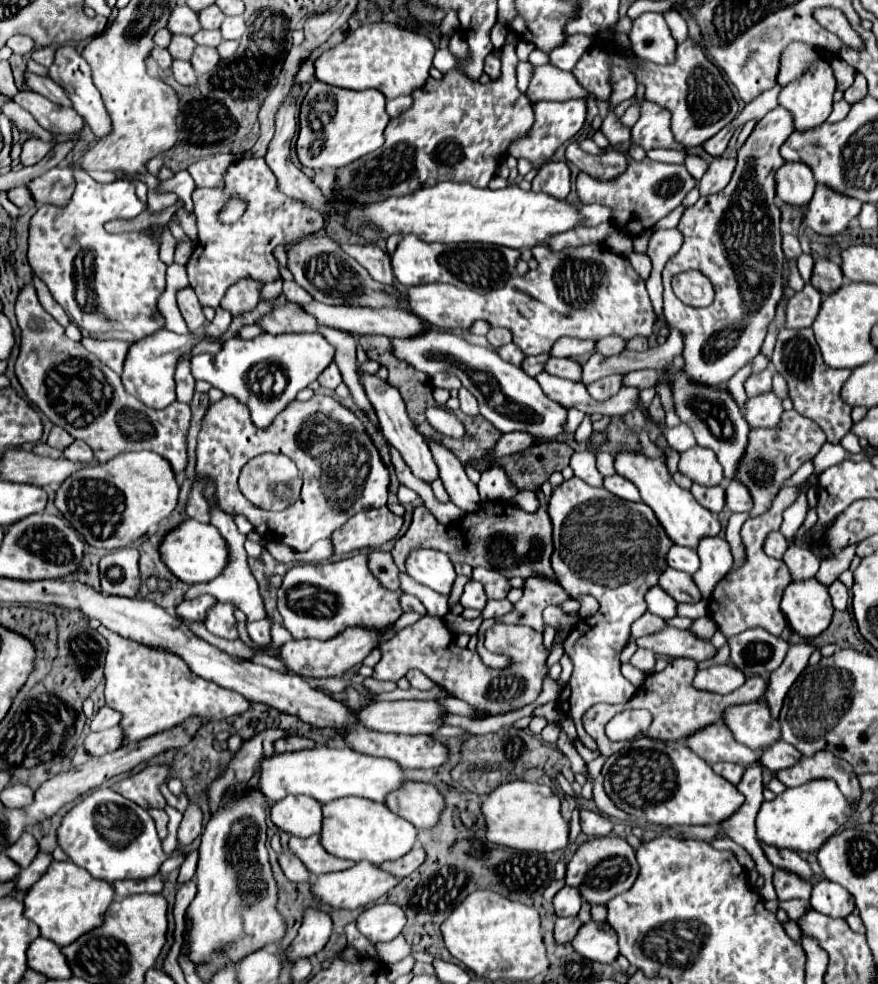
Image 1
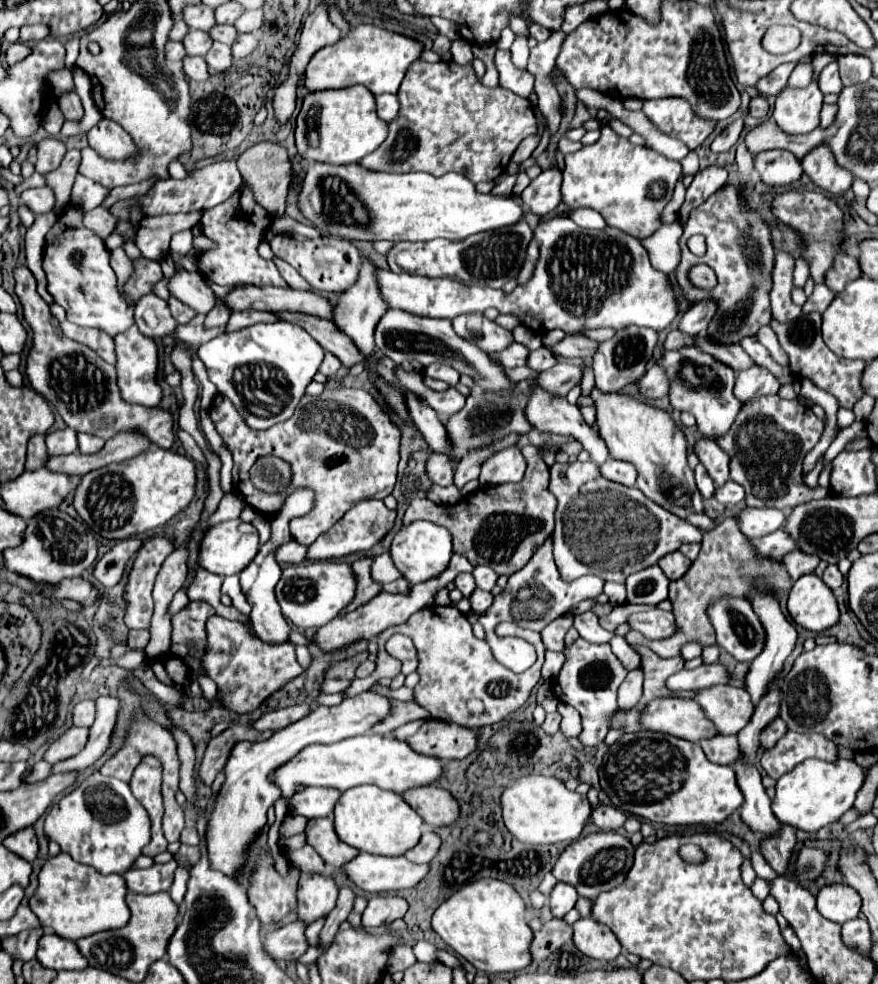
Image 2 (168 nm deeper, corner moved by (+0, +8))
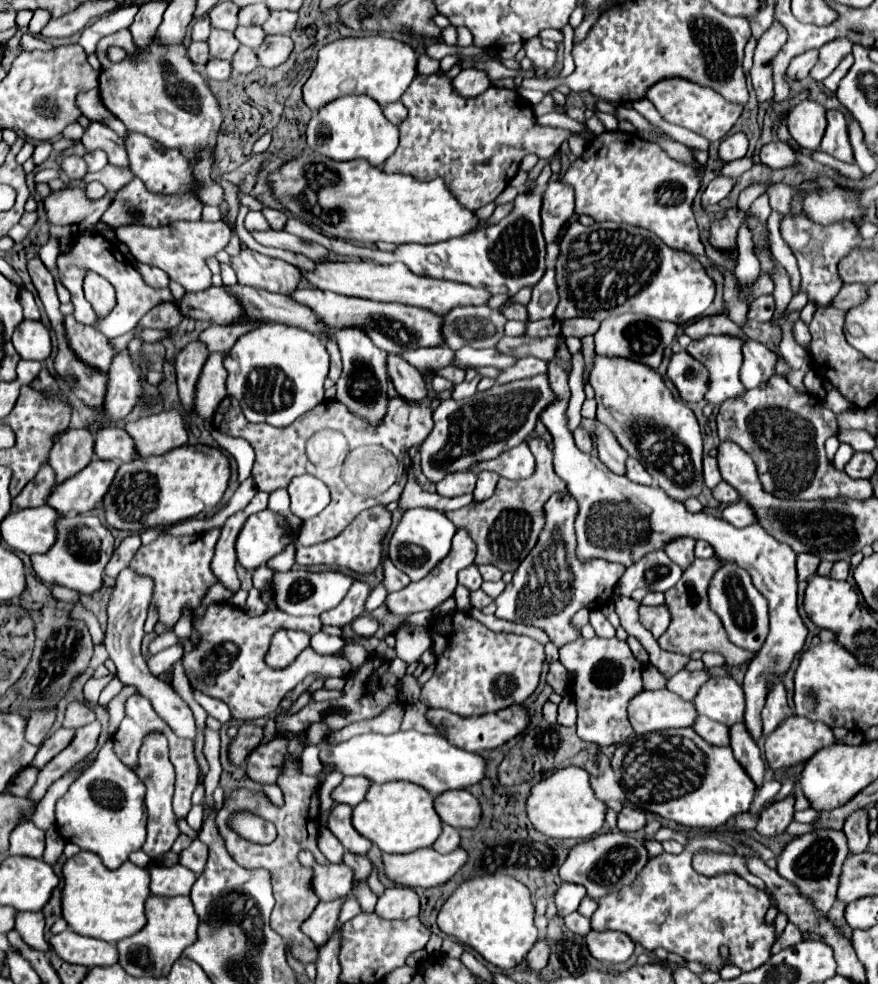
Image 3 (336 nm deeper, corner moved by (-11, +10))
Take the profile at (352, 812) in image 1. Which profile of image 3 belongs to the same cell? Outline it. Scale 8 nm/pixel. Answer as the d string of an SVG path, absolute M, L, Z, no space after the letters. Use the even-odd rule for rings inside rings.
M386 782L374 784L366 798L354 808L354 828L372 840L380 850L388 854L404 854L428 848L442 832L442 820L434 810L434 796L412 782Z

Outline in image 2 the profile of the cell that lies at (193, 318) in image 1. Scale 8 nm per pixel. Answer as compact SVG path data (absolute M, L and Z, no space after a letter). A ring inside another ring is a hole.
M171 296L167 302L169 302L169 308L171 308L173 318L175 318L179 324L189 324L189 322L197 316L197 312L195 312L193 308L185 306L181 300L177 300L177 298L173 298L173 296Z

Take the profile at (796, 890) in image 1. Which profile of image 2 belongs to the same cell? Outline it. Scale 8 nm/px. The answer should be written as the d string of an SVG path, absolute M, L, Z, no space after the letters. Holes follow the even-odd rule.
M783 826L779 838L761 840L761 854L779 876L789 874L793 848L795 848L795 830L791 826Z

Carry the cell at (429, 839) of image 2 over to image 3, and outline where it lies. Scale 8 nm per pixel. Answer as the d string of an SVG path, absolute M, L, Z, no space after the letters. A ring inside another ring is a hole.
M444 824L444 830L442 830L440 838L434 842L432 848L436 852L440 852L440 854L446 854L446 852L456 850L458 846L460 846L460 834L458 834L458 830L452 828L452 826L448 826L448 824Z

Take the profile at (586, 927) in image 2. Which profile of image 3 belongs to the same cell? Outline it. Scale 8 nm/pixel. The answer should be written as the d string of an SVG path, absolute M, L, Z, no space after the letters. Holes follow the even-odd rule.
M590 932L586 936L590 954L600 962L626 962L634 954L634 942L624 932Z

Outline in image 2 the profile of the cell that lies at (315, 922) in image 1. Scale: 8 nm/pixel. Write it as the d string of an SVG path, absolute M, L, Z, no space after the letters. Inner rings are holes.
M301 872L297 888L297 914L305 924L313 924L325 918L337 902L337 886L323 874Z

